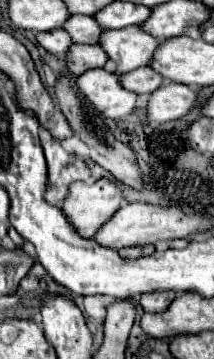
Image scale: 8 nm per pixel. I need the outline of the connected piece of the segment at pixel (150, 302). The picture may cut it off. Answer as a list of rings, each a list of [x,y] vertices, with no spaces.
[[[168,291],[168,293],[146,293],[140,297],[140,305],[146,313],[162,313],[170,307],[174,297],[176,295],[172,291]]]

